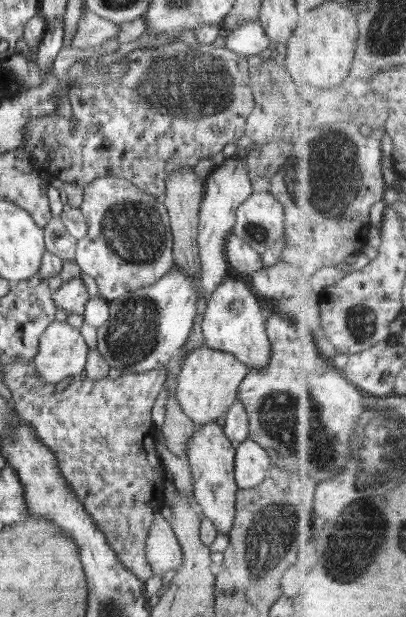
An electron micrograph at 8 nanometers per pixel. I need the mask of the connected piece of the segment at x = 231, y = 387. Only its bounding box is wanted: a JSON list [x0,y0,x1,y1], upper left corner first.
[176,346,249,426]

